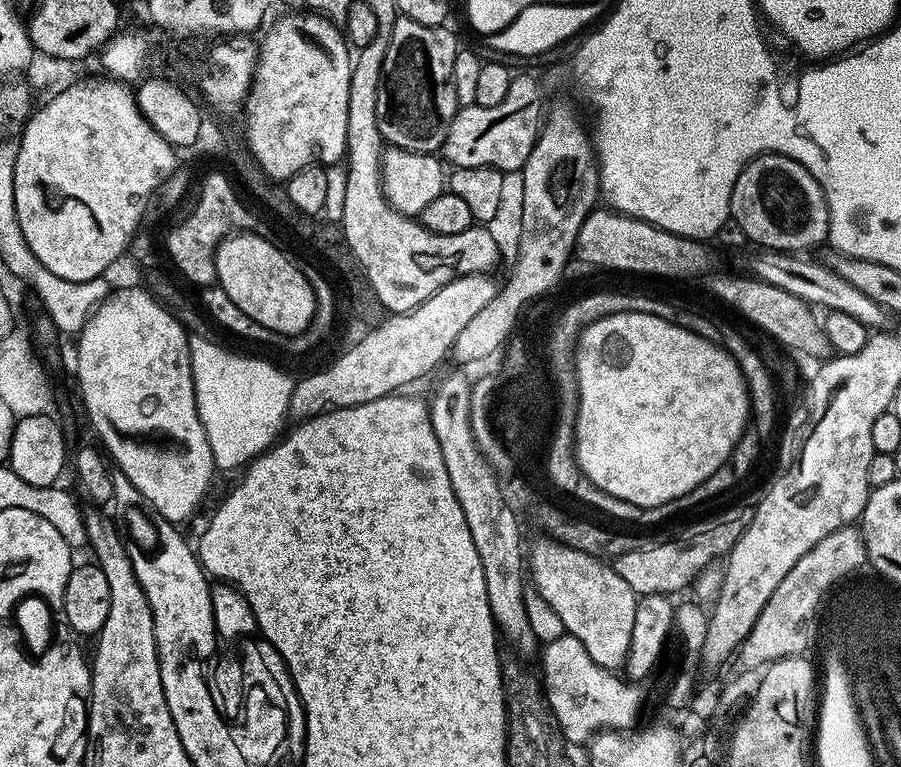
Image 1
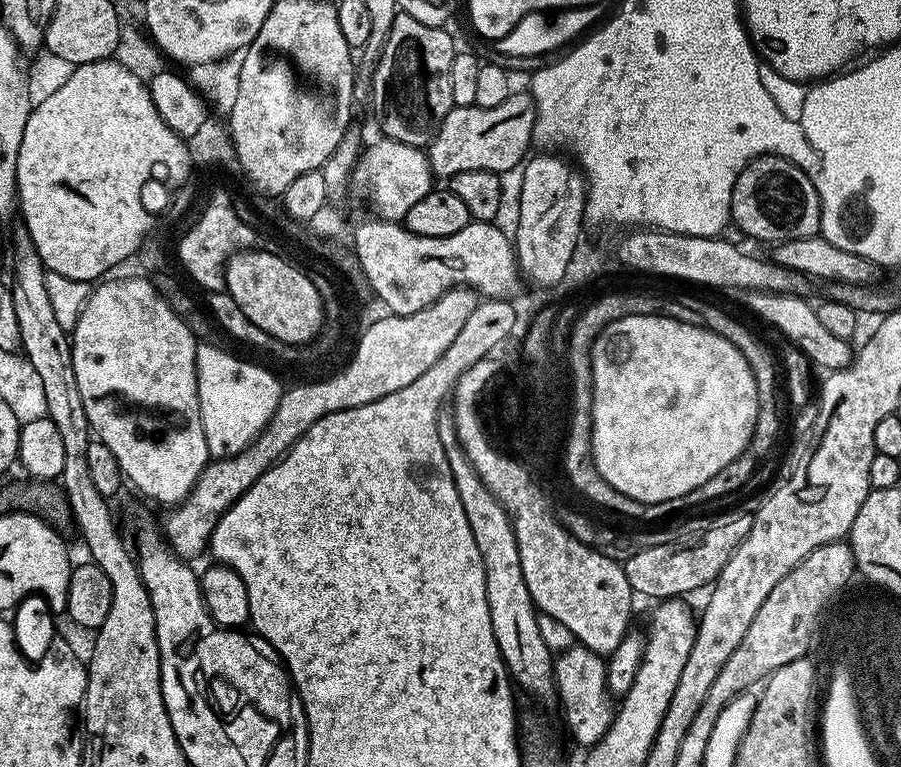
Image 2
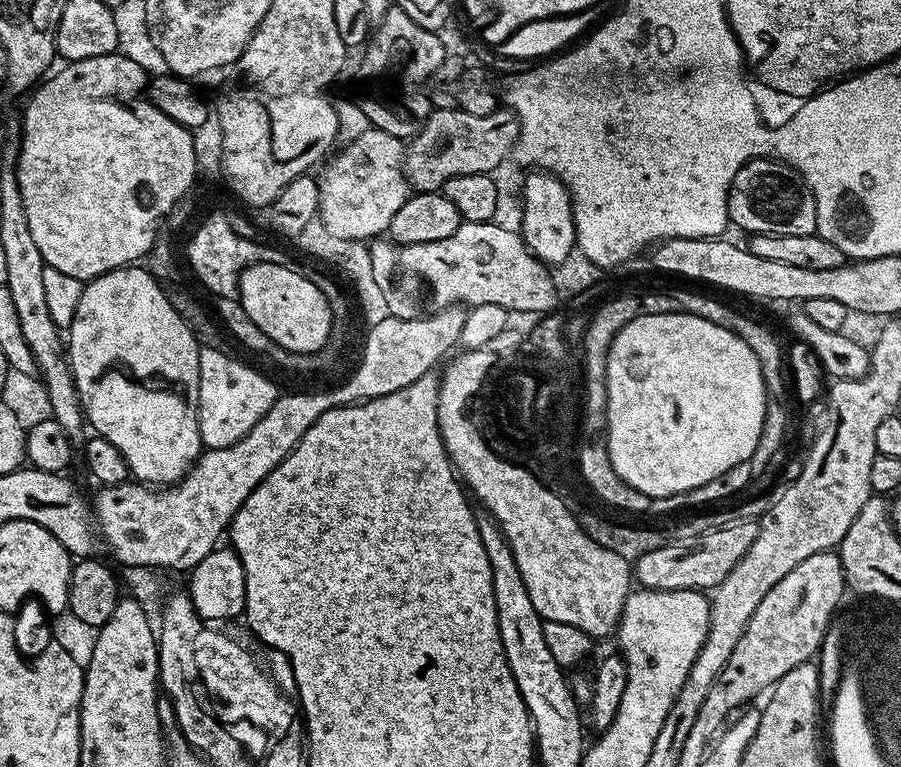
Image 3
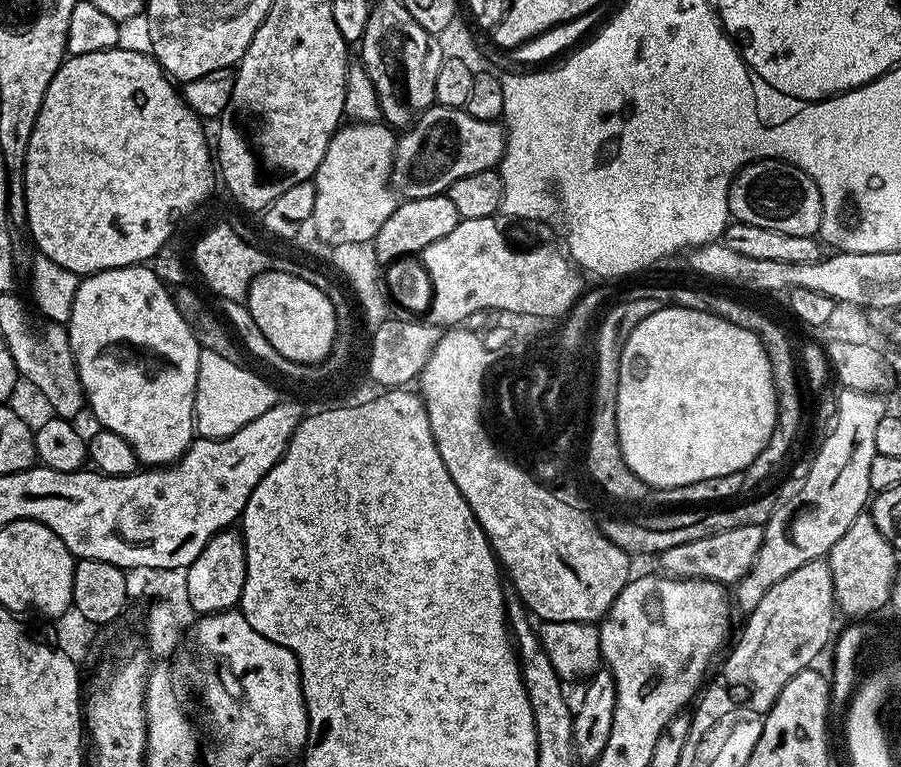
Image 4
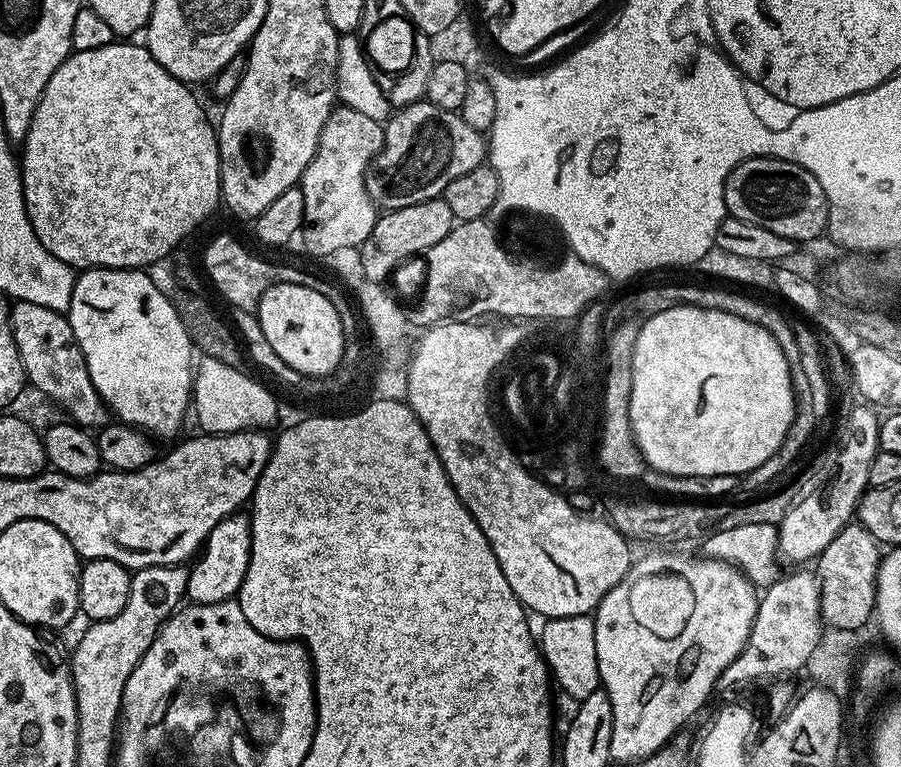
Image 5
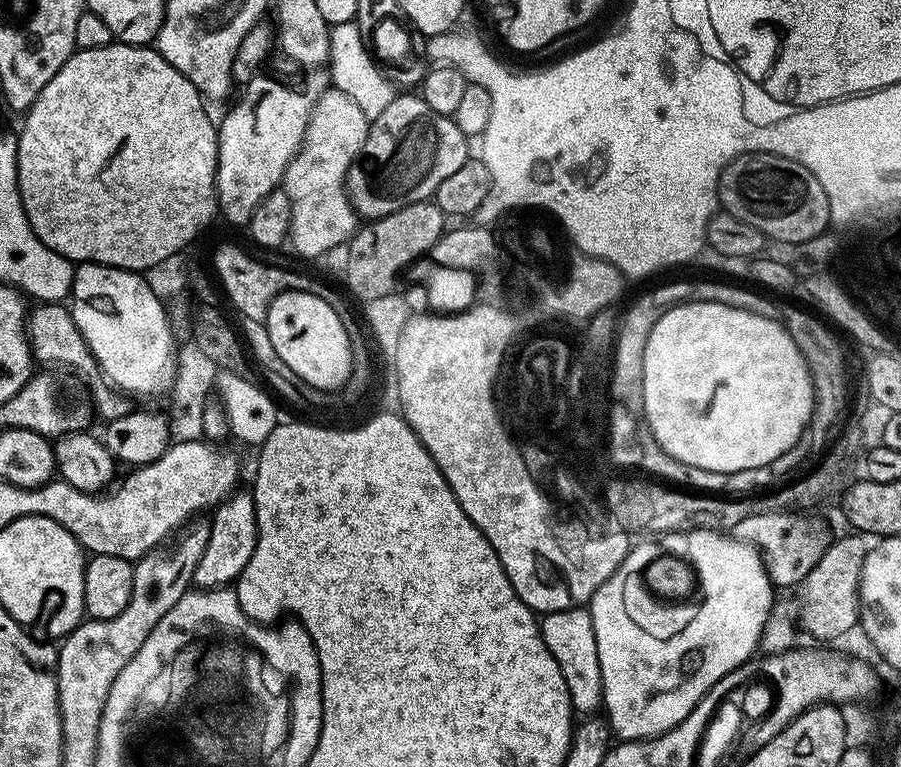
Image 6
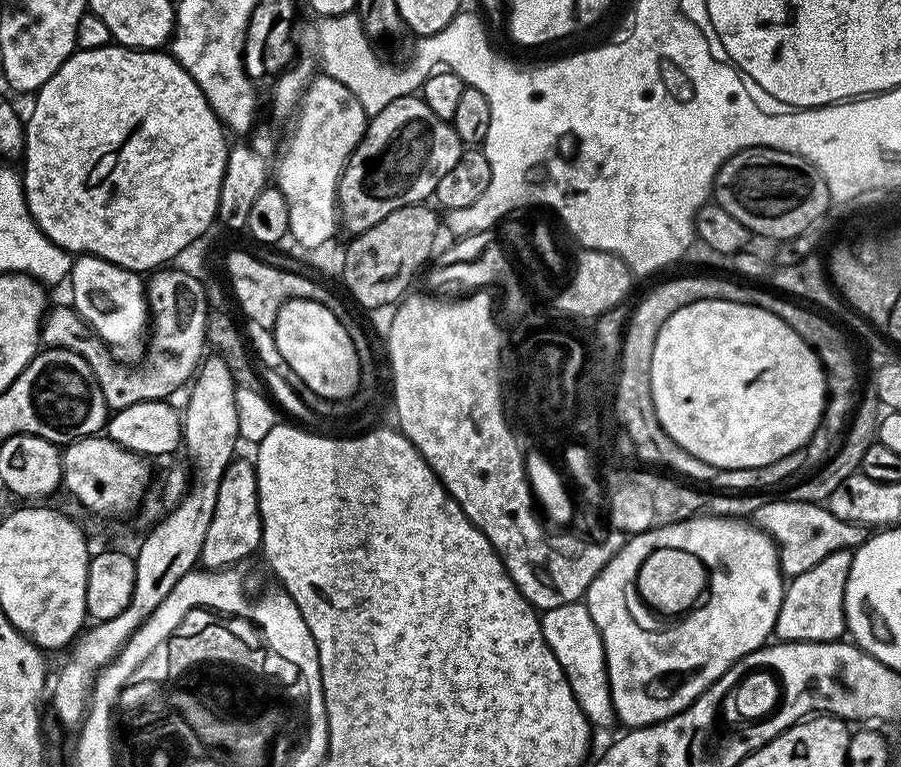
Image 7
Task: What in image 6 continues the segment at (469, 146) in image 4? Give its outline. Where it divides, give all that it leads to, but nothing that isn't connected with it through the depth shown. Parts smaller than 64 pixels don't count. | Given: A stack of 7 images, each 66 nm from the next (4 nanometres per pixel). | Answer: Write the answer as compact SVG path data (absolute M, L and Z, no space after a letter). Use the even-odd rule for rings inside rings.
M397 94L390 106L386 106L386 110L375 113L374 119L368 125L368 137L362 146L360 157L348 171L348 198L352 201L357 217L365 221L376 220L402 206L435 197L443 180L469 160L468 144L469 137L464 136L462 130L458 130L451 116L443 116L430 110L430 106L426 106L426 102L418 94Z

